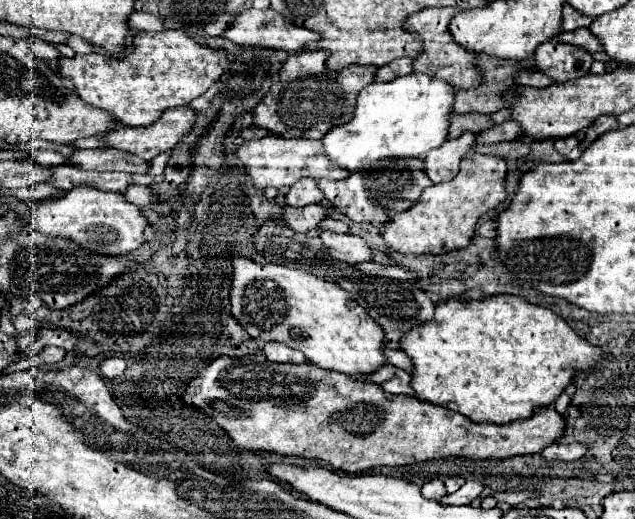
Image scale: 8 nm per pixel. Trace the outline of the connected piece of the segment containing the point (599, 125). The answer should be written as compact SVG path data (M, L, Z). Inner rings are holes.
M599 116L589 128L587 128L587 136L585 140L579 144L579 150L587 150L591 142L595 142L599 136L603 136L607 130L615 130L619 124L617 124L617 118L615 116Z

